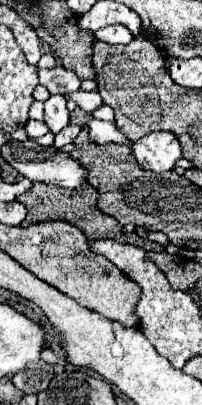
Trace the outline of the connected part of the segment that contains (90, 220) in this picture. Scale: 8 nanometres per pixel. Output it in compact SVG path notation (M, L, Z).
M33 183L33 187L19 195L17 201L21 201L25 207L27 207L27 217L25 221L21 223L23 227L29 227L29 225L35 225L35 223L43 223L43 221L67 221L67 223L73 223L75 227L79 227L87 237L95 237L95 239L113 239L113 241L119 241L119 243L131 243L131 245L137 245L145 251L163 251L163 245L159 243L151 243L151 241L145 241L141 239L139 235L131 233L131 235L125 235L123 233L123 227L119 225L117 219L113 219L111 215L105 215L97 209L95 201L97 201L97 191L85 183L85 187L79 187L77 191L69 191L69 189L63 189L63 187L51 187L51 185L45 185L45 183Z

